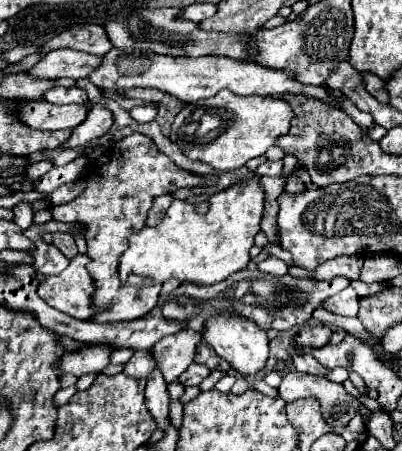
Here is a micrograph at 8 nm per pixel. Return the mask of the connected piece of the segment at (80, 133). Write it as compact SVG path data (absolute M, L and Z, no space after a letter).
M92 104L86 120L80 126L76 126L72 130L72 136L62 146L58 146L58 148L60 150L78 148L78 146L86 144L88 140L104 136L110 128L112 128L112 112L106 110L102 104Z

